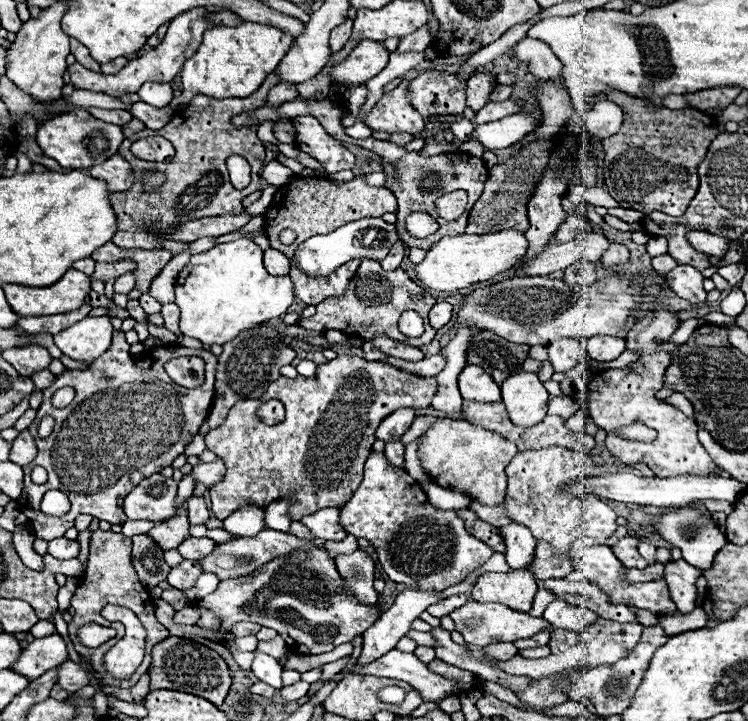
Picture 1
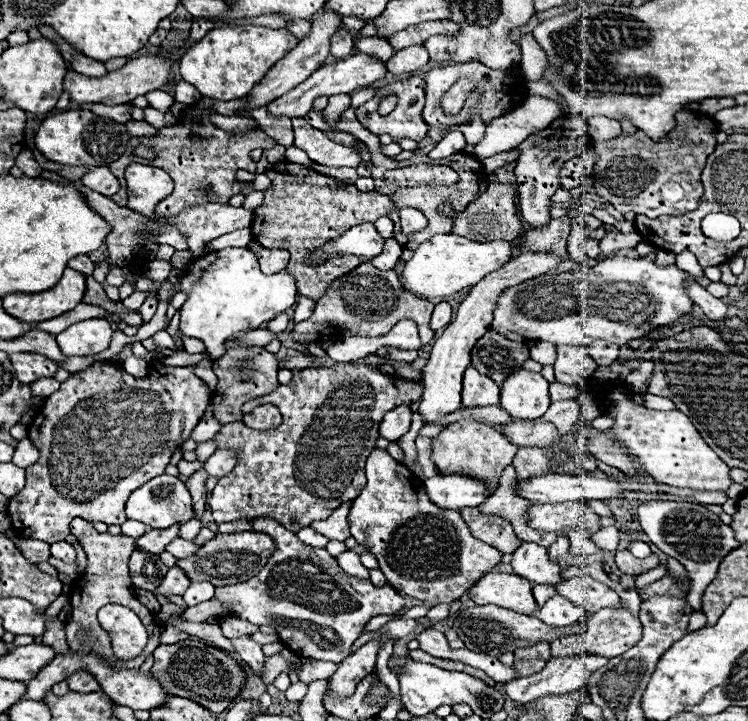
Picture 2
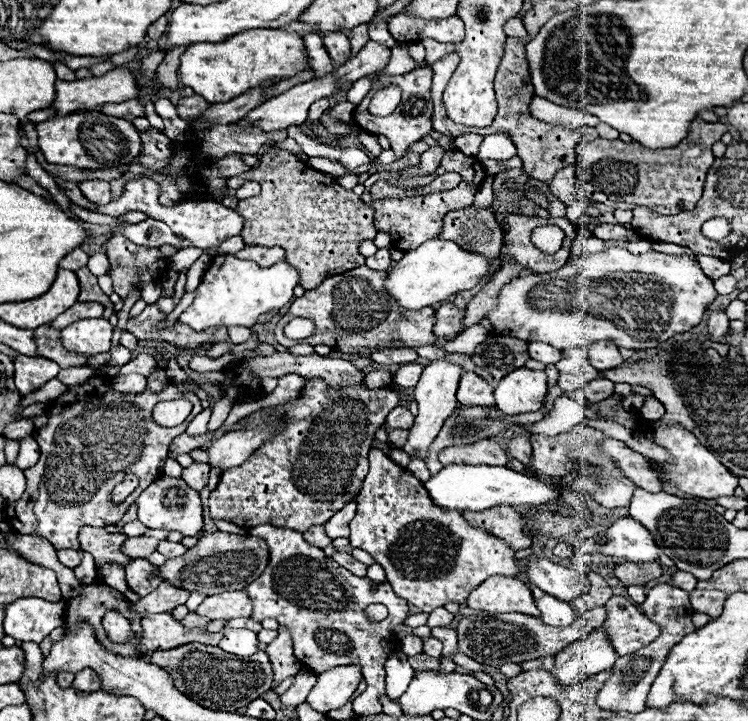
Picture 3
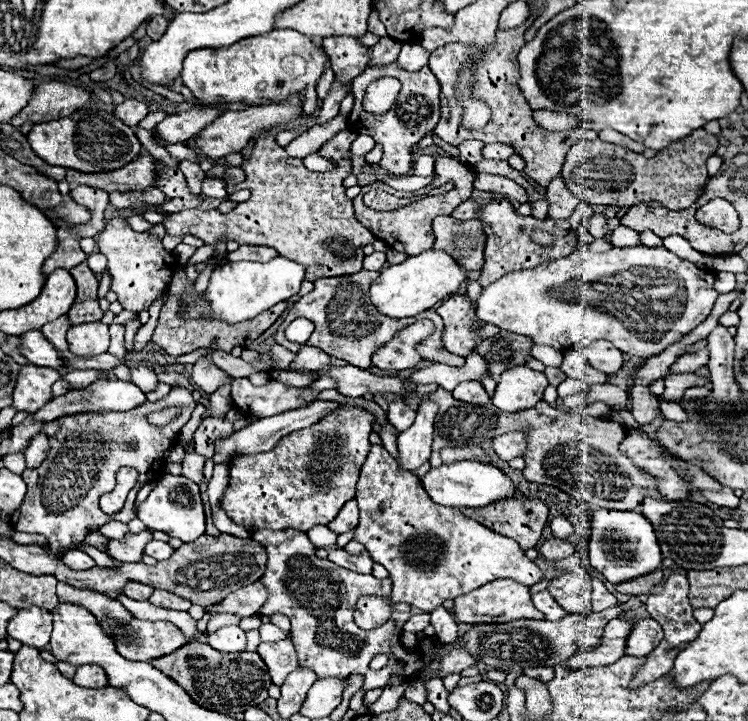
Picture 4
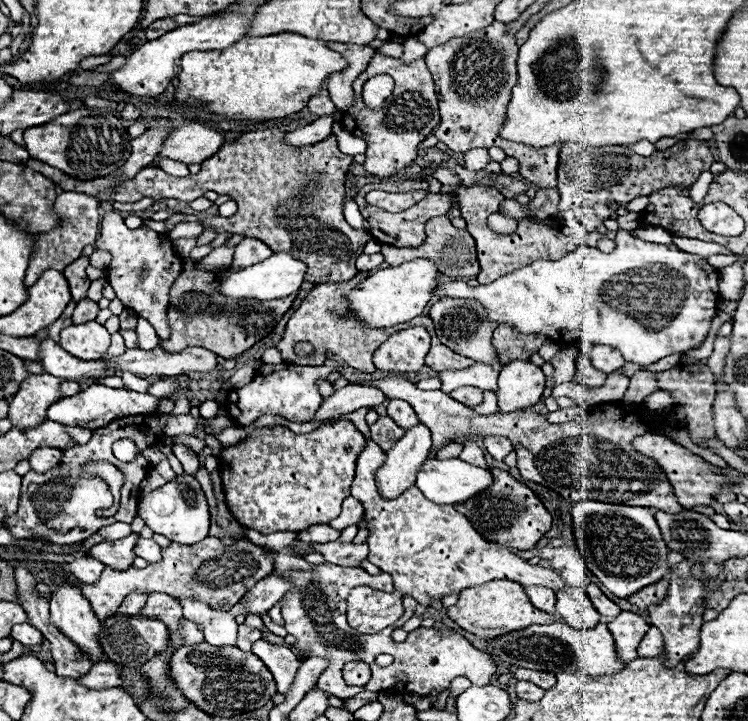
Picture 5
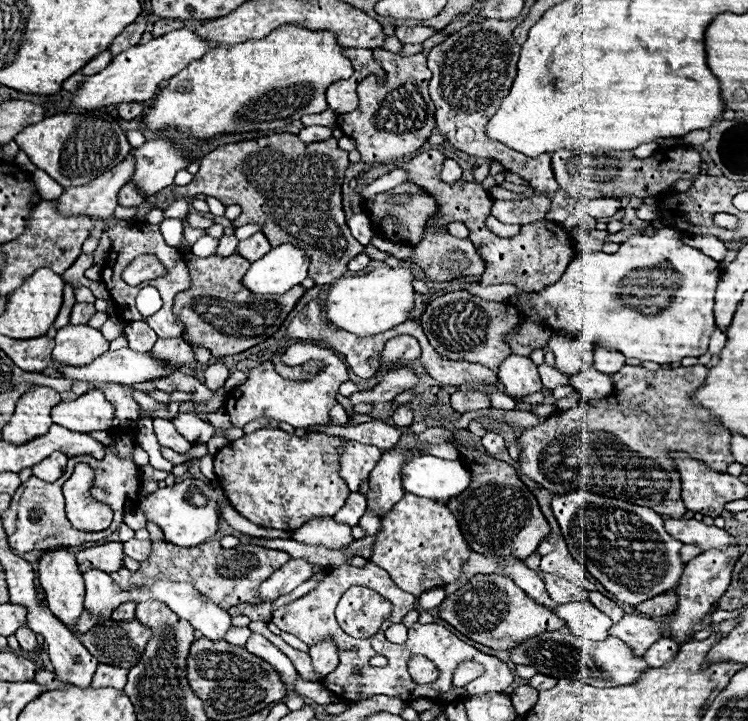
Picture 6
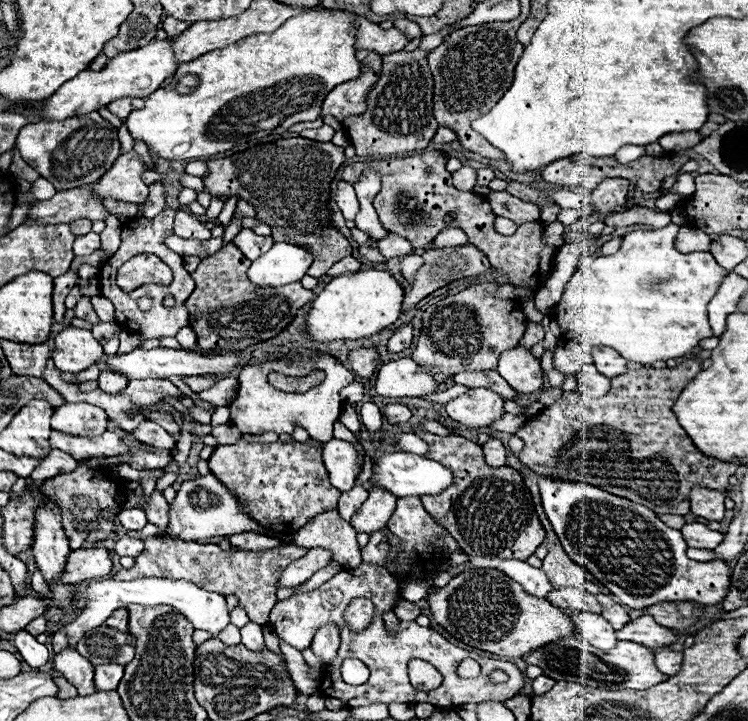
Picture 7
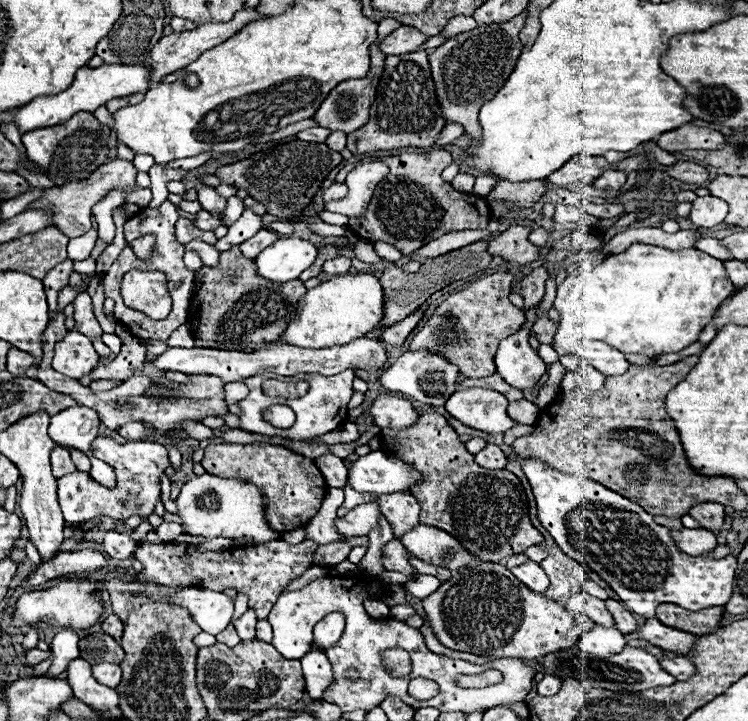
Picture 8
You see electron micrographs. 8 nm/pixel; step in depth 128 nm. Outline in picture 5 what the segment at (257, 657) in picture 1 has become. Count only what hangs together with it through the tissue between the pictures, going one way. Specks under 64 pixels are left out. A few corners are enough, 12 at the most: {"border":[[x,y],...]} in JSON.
{"border":[[178,598],[186,618],[212,646],[236,646],[238,624],[224,610]]}

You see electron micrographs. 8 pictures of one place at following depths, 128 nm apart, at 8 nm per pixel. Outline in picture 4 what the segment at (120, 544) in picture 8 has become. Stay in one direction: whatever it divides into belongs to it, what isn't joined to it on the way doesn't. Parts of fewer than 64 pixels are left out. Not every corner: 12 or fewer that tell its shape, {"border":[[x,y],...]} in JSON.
{"border":[[152,540],[146,544],[144,554],[166,560],[172,546]]}

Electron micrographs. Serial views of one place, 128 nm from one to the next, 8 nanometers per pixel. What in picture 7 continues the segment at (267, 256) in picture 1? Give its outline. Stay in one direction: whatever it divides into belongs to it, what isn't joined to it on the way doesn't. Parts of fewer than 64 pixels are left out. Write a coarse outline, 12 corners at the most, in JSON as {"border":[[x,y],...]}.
{"border":[[242,230],[232,242],[248,260],[274,244],[272,236]]}

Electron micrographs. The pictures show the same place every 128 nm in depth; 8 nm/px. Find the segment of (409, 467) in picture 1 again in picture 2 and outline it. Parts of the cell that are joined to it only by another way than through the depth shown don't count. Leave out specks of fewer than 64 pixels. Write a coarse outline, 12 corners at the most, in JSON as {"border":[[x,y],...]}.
{"border":[[416,440],[418,462],[424,476],[438,476],[432,462],[432,444]]}

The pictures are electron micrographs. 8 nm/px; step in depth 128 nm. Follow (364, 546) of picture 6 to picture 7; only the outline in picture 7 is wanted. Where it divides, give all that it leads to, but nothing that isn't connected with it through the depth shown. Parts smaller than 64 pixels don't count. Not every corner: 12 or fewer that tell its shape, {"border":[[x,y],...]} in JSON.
{"border":[[386,532],[370,534],[362,562],[384,566],[390,546]]}

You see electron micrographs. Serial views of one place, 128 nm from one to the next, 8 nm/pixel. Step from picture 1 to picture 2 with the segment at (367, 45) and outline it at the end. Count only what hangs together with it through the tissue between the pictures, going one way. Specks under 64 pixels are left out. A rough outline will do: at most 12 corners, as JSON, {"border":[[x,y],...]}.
{"border":[[354,54],[318,68],[272,100],[272,116],[304,118],[320,96],[384,78],[386,64]]}

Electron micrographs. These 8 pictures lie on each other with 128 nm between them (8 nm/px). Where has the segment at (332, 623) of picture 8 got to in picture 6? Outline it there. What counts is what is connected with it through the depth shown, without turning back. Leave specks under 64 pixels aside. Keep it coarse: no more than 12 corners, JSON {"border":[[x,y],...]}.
{"border":[[334,638],[310,646],[312,666],[320,678],[338,666]]}

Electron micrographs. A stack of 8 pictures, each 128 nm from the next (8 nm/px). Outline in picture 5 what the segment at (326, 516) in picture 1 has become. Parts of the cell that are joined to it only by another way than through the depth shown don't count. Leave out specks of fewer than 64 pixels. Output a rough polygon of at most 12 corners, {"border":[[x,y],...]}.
{"border":[[352,496],[342,502],[342,514],[330,522],[336,530],[358,524],[362,502]]}

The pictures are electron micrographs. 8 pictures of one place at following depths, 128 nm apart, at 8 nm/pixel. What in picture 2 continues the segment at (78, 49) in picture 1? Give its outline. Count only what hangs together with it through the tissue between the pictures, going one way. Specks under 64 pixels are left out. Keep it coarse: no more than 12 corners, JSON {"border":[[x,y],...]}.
{"border":[[84,54],[72,62],[80,74],[104,76],[104,62],[86,58]]}

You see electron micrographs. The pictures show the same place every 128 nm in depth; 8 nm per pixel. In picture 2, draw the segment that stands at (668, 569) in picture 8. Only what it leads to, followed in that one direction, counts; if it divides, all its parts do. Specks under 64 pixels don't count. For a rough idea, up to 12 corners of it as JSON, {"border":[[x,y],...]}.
{"border":[[632,540],[626,550],[636,558],[652,554],[650,546],[642,540]]}

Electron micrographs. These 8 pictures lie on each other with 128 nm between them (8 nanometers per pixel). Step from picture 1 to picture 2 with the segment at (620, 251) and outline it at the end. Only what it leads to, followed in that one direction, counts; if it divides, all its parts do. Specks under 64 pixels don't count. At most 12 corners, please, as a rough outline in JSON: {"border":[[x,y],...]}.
{"border":[[606,232],[600,238],[604,256],[640,242],[638,234]]}

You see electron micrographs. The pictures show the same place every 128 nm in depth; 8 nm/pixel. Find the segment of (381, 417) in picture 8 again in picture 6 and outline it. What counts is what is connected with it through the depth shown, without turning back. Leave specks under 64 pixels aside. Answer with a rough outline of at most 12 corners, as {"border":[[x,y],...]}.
{"border":[[400,406],[392,412],[396,426],[412,424],[412,410]]}

